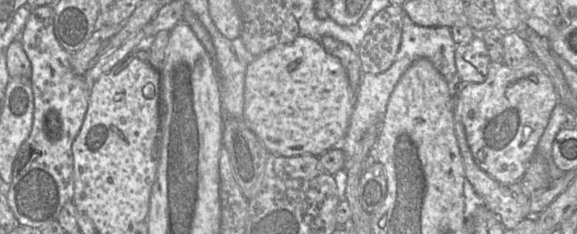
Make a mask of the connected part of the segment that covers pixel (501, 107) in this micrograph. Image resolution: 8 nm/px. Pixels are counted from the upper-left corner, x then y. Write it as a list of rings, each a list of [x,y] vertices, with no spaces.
[[[534,56],[517,67],[490,61],[485,81],[464,83],[460,88],[454,99],[454,118],[464,126],[477,165],[498,182],[509,185],[524,175],[558,102],[550,76]]]

